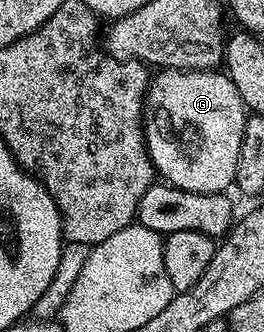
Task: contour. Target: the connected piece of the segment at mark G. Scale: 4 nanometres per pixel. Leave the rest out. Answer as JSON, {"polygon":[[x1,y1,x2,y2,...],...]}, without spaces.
{"polygon":[[161,69,150,80,144,101,145,143,162,182,185,192,225,193,237,180,239,147,247,110,229,74,211,69]]}

